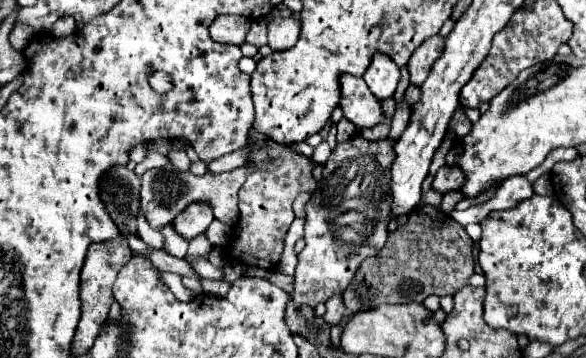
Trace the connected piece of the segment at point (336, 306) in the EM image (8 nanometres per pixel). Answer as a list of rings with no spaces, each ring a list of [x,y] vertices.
[[[331,296],[331,300],[327,300],[327,302],[325,302],[325,306],[327,306],[327,312],[325,312],[325,316],[323,316],[323,318],[325,318],[331,326],[339,324],[339,322],[341,322],[341,318],[347,314],[345,304],[343,304],[343,298],[341,298],[341,296]]]

